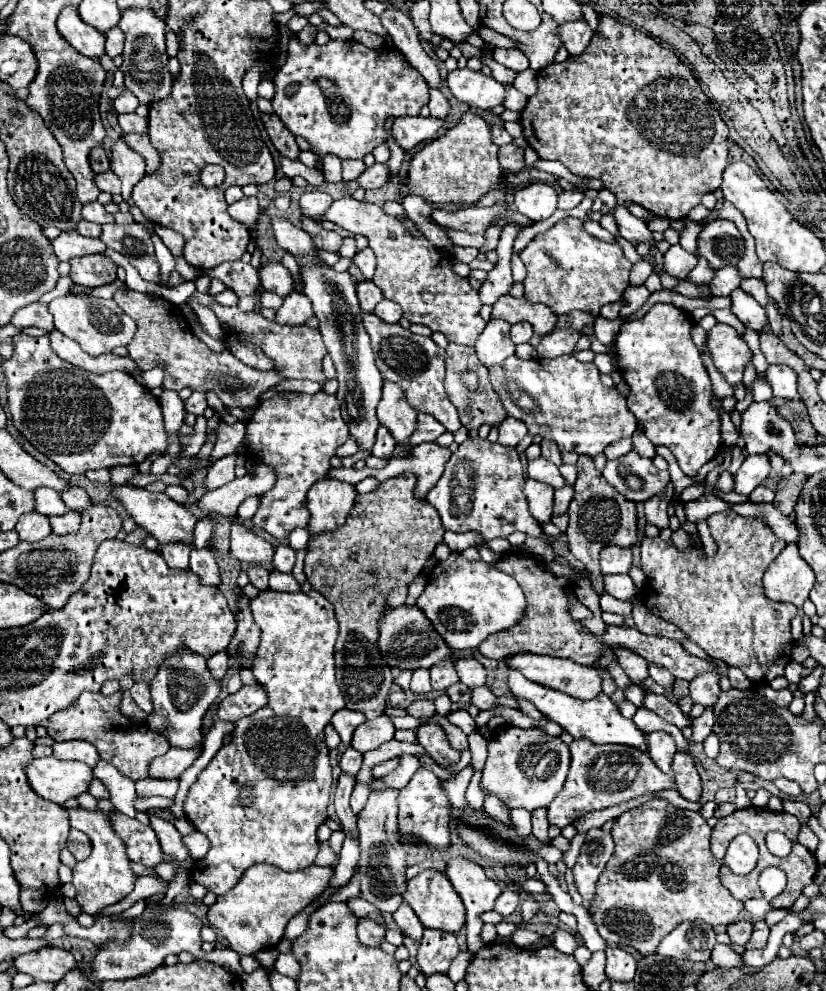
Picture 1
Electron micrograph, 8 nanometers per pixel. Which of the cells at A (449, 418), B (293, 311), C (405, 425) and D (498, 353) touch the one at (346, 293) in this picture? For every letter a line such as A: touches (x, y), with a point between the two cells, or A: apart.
A: touches (371, 348)
B: touches (309, 302)
C: touches (378, 403)
D: apart

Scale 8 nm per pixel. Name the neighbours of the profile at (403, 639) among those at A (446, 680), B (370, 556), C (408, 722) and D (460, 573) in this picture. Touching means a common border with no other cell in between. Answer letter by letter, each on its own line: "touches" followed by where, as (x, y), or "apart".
A: touches (439, 662)
B: touches (378, 636)
C: apart
D: touches (434, 627)

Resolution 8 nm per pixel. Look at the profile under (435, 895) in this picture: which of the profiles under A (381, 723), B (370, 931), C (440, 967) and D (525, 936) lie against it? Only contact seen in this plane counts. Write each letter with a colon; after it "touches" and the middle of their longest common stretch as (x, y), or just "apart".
A: apart
B: apart
C: touches (440, 930)
D: apart

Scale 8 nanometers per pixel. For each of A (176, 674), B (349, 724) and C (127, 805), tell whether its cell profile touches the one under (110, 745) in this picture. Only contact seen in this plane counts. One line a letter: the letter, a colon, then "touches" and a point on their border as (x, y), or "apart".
A: touches (157, 731)
B: apart
C: touches (117, 769)

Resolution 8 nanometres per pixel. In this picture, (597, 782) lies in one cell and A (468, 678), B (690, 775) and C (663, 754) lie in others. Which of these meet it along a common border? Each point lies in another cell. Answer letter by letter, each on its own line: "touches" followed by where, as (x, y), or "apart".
A: apart
B: touches (672, 779)
C: touches (655, 764)

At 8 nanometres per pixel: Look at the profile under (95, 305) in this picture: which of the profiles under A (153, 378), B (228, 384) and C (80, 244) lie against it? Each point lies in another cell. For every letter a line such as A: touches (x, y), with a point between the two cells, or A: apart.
A: apart
B: touches (129, 317)
C: apart

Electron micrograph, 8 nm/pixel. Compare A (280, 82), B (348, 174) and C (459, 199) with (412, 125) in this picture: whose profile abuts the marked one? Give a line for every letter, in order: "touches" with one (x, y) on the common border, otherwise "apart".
A: touches (406, 115)
B: apart
C: touches (437, 136)

